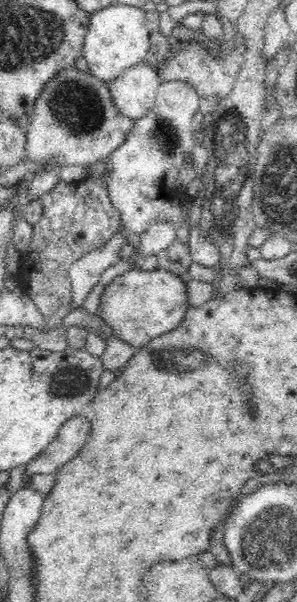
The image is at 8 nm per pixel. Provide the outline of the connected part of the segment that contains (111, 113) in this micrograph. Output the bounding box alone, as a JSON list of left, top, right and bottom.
[24,66,135,172]

